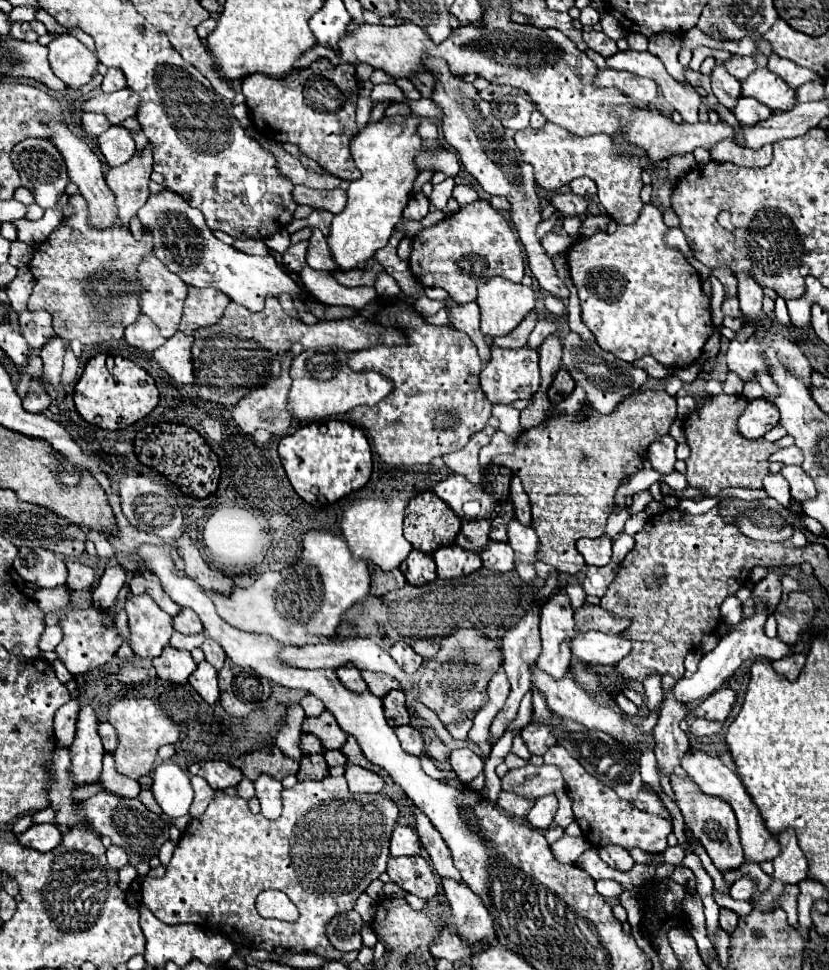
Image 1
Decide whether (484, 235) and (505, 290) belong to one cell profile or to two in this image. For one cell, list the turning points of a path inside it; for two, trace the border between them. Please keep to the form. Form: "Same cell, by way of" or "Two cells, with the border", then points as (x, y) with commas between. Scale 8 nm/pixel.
Two cells, with the border (476, 302), (478, 288), (493, 277), (504, 277), (509, 281), (513, 281), (513, 283), (521, 283)

